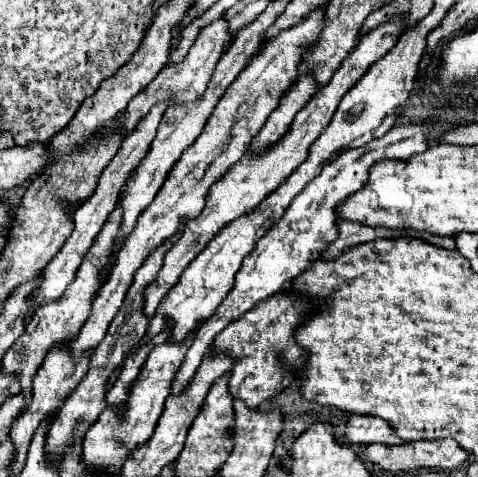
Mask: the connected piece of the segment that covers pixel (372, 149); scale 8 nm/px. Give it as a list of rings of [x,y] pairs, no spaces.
[[[405,125],[405,127],[393,127],[389,133],[385,133],[379,139],[373,139],[371,143],[359,147],[359,149],[347,149],[343,151],[333,163],[325,165],[321,175],[317,175],[289,205],[285,215],[265,233],[265,237],[255,245],[255,249],[243,259],[243,265],[235,277],[233,289],[223,299],[223,305],[197,329],[197,335],[185,355],[183,365],[179,367],[179,373],[175,375],[171,383],[171,393],[179,395],[185,385],[189,385],[191,377],[195,375],[199,363],[203,361],[207,349],[211,347],[217,333],[221,333],[231,321],[237,321],[243,313],[251,311],[259,301],[265,301],[279,291],[285,289],[285,285],[301,275],[305,269],[311,267],[313,259],[319,259],[325,245],[337,239],[337,227],[335,227],[335,205],[359,191],[367,181],[369,167],[385,157],[393,159],[409,159],[417,153],[427,151],[427,139],[425,139],[427,127],[423,125]]]

